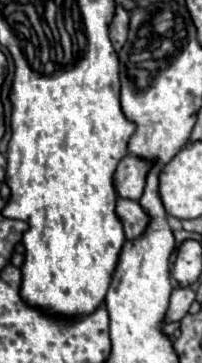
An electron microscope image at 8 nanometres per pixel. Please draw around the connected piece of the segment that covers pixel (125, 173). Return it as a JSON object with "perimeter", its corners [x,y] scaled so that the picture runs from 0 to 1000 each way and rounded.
{"perimeter":[[[629,424],[569,474],[569,518],[599,545],[649,545],[688,551],[708,540],[718,507],[728,507],[728,479],[748,468],[748,441]]]}

